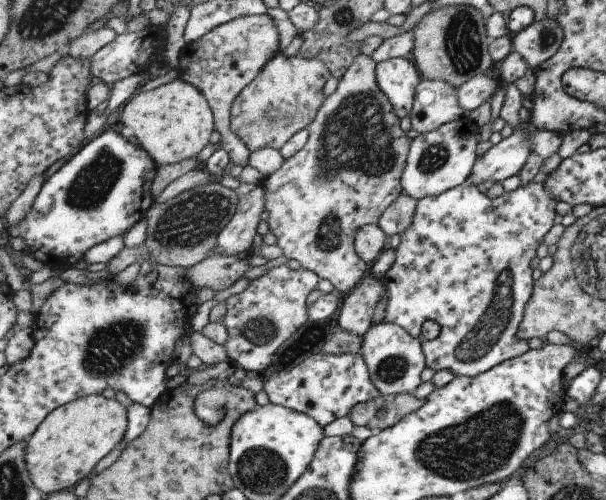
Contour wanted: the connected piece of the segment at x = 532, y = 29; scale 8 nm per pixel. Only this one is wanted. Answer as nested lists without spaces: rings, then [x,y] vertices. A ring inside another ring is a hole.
[[[544,17],[542,22],[535,21],[516,33],[512,38],[514,51],[519,52],[531,67],[537,69],[562,47],[564,31],[558,23],[557,18],[550,21]]]

